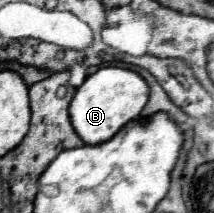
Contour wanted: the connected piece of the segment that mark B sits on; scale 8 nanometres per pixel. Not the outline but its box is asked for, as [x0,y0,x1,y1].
[70,67,148,143]

